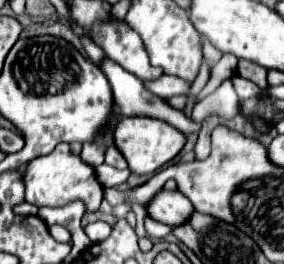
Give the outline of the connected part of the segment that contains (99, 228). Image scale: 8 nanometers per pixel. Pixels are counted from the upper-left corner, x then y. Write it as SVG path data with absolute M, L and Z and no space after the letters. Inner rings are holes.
M91 223L85 227L84 231L91 242L95 244L109 237L112 230L107 223Z

